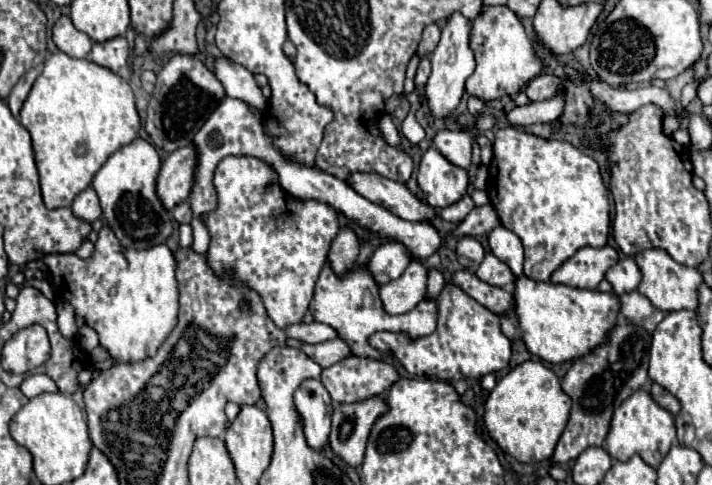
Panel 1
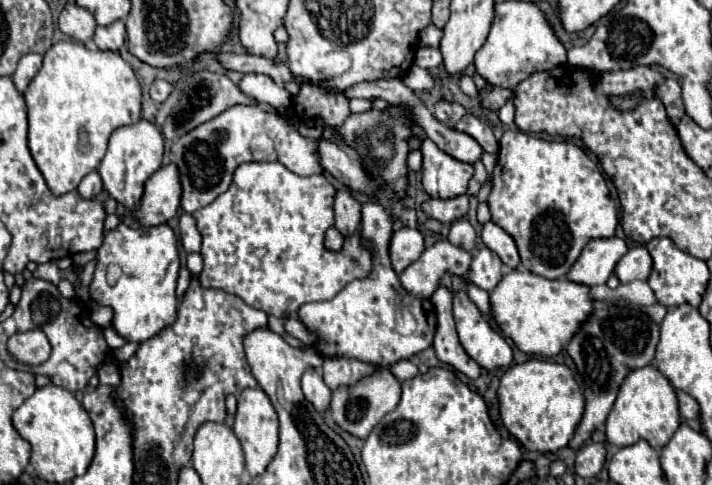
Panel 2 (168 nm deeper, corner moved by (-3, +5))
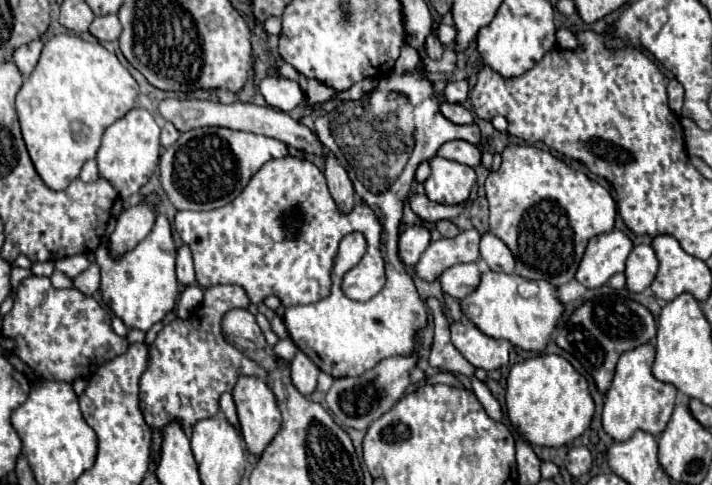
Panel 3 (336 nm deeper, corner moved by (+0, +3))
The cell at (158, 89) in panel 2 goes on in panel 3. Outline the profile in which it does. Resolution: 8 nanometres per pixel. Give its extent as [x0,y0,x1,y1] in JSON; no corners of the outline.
[158,99,326,155]

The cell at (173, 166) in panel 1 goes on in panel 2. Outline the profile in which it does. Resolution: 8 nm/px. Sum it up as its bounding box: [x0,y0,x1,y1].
[135,165,181,227]

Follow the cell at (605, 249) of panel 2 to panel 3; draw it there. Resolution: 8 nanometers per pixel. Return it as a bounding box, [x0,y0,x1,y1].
[576,229,634,287]

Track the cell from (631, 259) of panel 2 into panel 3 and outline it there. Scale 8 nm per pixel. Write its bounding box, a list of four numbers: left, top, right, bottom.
[626,245,658,293]

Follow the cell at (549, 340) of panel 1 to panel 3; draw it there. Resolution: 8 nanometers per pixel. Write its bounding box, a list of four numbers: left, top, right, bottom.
[460,271,562,351]

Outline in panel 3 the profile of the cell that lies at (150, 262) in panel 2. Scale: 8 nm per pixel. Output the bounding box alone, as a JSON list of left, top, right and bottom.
[96,213,178,331]

